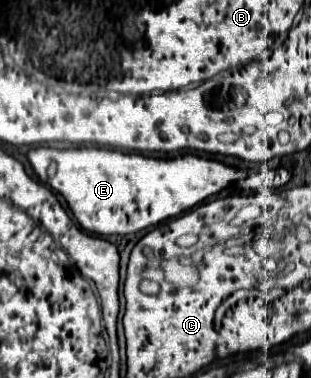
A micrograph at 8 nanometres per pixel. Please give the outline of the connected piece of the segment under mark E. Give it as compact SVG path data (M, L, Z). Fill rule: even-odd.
M36 147L28 151L28 161L42 183L64 195L80 227L94 235L128 235L154 227L196 207L206 197L220 193L236 179L244 177L244 171L196 155L154 159L138 153L96 147L74 147L62 151Z

